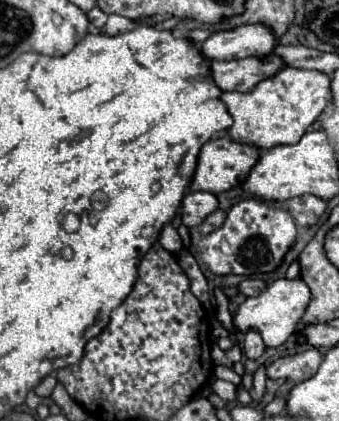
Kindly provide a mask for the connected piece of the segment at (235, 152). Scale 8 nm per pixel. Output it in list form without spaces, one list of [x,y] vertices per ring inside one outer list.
[[[221,134],[221,136],[215,136],[211,138],[207,144],[203,144],[201,152],[199,152],[199,158],[197,158],[197,168],[195,168],[195,174],[191,178],[191,184],[189,184],[189,190],[203,190],[203,192],[211,192],[211,194],[217,194],[217,192],[225,192],[233,186],[237,186],[241,180],[247,178],[249,170],[255,166],[255,162],[259,160],[259,148],[255,146],[247,146],[247,144],[239,144],[239,142],[233,142],[229,136]]]

